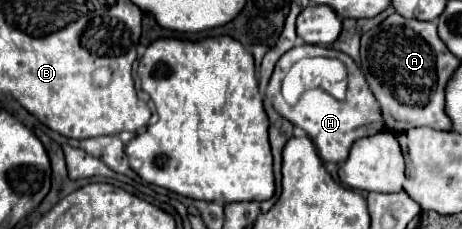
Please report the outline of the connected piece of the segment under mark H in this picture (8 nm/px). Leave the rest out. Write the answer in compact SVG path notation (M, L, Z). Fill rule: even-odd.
M296 45L294 49L286 51L276 67L274 67L274 73L270 77L270 83L268 83L268 91L266 91L268 99L272 101L274 109L284 117L288 119L292 125L298 125L302 127L310 139L314 141L316 149L318 149L318 155L322 161L344 161L348 157L348 151L352 147L354 141L362 139L362 137L368 137L368 135L374 135L374 133L380 133L384 129L384 123L380 123L380 107L362 75L362 71L356 67L356 63L340 53L340 51L334 51L332 47L320 47L320 45ZM316 55L322 55L322 57L332 57L332 59L342 59L342 63L348 67L348 89L346 89L346 99L338 101L334 99L332 95L326 93L324 89L316 87L316 89L308 89L304 91L296 103L286 103L280 95L280 83L284 79L284 75L288 73L288 69L300 61L302 57L316 57Z

